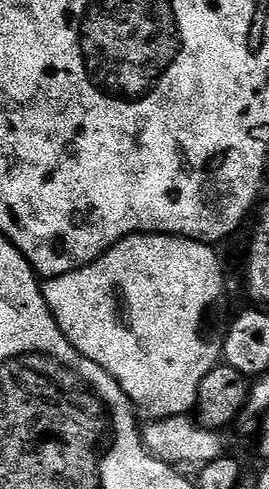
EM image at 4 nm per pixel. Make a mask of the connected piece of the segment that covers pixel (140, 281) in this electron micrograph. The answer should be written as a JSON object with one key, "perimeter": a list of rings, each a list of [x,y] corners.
{"perimeter":[[[130,235],[125,237],[117,245],[113,245],[101,257],[97,257],[89,265],[77,269],[73,273],[58,275],[46,280],[42,284],[43,296],[61,329],[65,333],[67,340],[89,361],[101,365],[117,385],[129,397],[129,401],[135,406],[136,412],[140,416],[147,415],[148,420],[164,419],[165,417],[177,417],[178,415],[191,415],[196,410],[199,398],[197,389],[201,389],[201,381],[215,367],[221,363],[221,347],[218,342],[210,343],[203,336],[203,318],[207,315],[207,310],[218,301],[223,295],[223,263],[219,260],[219,255],[214,246],[209,243],[202,243],[196,239],[186,239],[180,235]]]}

